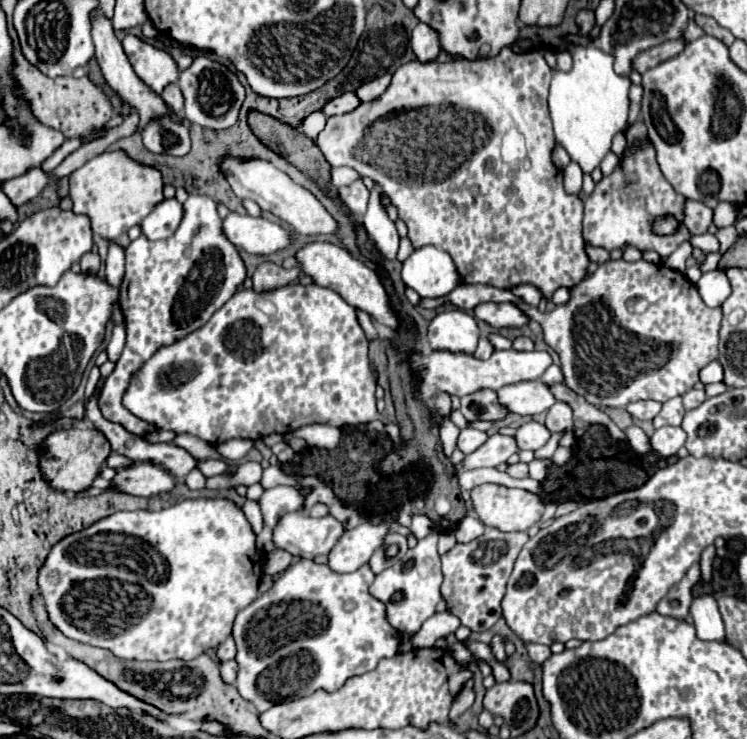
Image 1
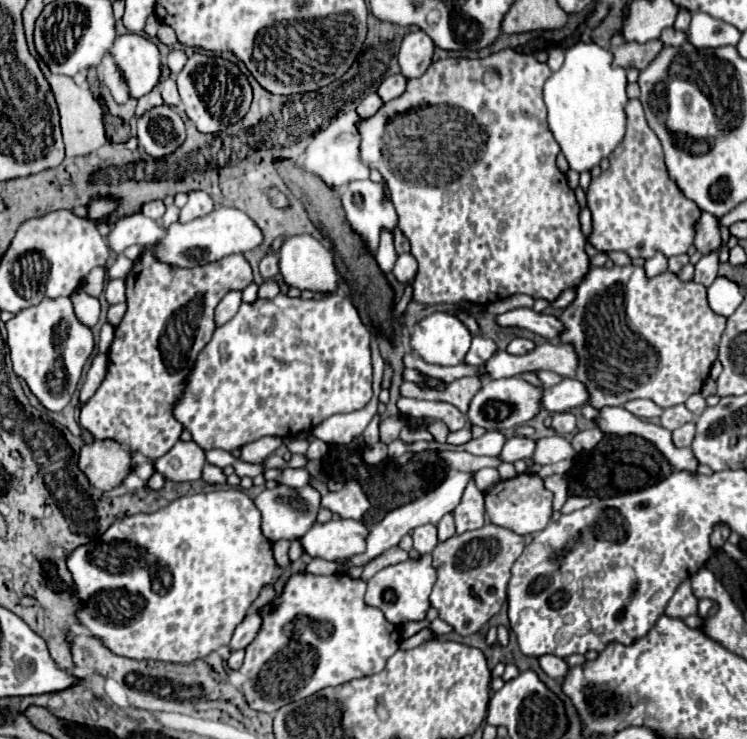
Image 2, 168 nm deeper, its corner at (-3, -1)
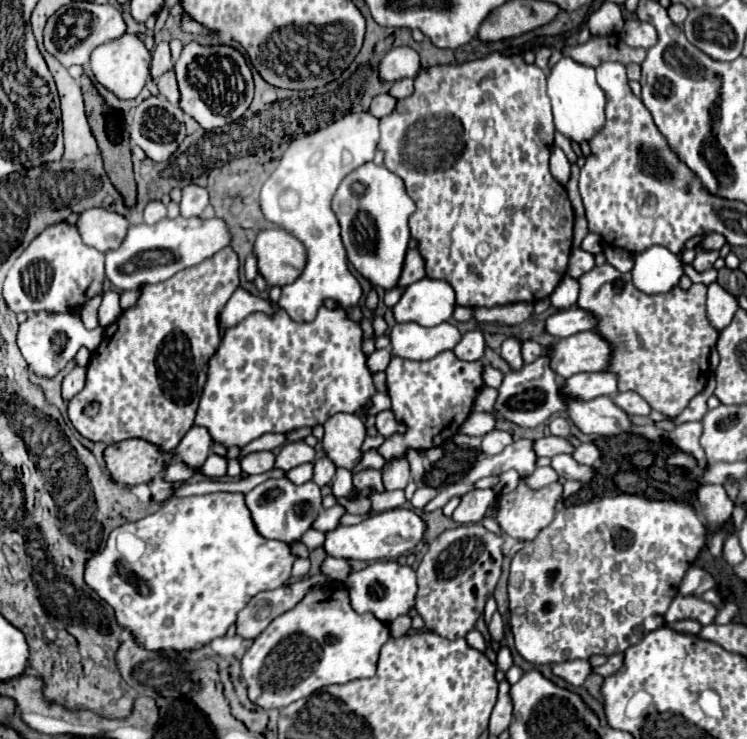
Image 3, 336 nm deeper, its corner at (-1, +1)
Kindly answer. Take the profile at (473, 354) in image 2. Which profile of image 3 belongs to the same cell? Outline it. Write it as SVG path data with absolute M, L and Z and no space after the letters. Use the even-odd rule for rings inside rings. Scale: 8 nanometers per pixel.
M468 331L456 345L454 355L464 361L480 361L484 359L484 351L486 351L484 335L480 331Z

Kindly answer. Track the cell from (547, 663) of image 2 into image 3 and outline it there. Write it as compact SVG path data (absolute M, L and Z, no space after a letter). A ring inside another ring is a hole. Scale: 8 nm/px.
M564 661L564 665L552 665L552 673L562 677L574 687L584 685L586 677L590 675L590 663L588 661Z

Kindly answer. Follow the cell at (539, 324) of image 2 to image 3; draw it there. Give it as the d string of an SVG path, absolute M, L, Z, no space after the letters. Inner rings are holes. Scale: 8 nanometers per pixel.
M566 309L550 315L546 319L546 333L552 337L570 337L580 331L588 331L594 327L594 319L582 309Z

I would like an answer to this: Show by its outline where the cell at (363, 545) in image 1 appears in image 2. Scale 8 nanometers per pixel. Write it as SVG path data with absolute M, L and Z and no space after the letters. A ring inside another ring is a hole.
M452 471L452 473L444 479L444 483L438 485L436 489L432 489L430 493L422 495L420 499L416 499L416 501L412 501L412 503L408 503L408 505L402 505L402 507L390 511L380 523L376 523L376 525L370 527L370 535L368 535L368 541L366 541L366 553L350 557L350 559L346 561L346 565L366 565L366 563L370 563L372 559L376 559L382 551L386 551L386 549L390 549L390 547L396 547L398 541L400 541L406 533L410 533L412 529L416 529L416 527L420 527L420 525L426 525L426 523L438 523L446 513L452 513L452 511L456 509L456 505L458 505L460 499L462 499L462 493L464 493L464 489L466 489L466 485L470 483L472 477L474 477L472 471L470 471L470 473Z

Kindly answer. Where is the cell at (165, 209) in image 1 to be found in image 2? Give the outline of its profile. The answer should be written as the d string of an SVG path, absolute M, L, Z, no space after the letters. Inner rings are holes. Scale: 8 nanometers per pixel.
M170 205L166 209L166 215L154 223L152 219L146 219L142 213L132 213L126 217L120 217L108 231L106 235L106 243L110 247L110 251L114 251L116 255L122 255L126 247L130 245L152 245L156 239L162 237L162 231L166 231L166 227L174 221L178 221L178 213L180 209L176 205Z

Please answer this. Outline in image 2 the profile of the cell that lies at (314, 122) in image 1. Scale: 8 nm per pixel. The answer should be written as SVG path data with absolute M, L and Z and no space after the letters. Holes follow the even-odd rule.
M354 105L342 109L336 119L326 129L318 131L318 135L314 135L312 143L306 147L304 159L300 163L302 171L320 177L334 191L340 191L340 187L350 181L366 179L370 175L370 169L360 161L360 133L356 129L360 121L362 117L356 113Z

